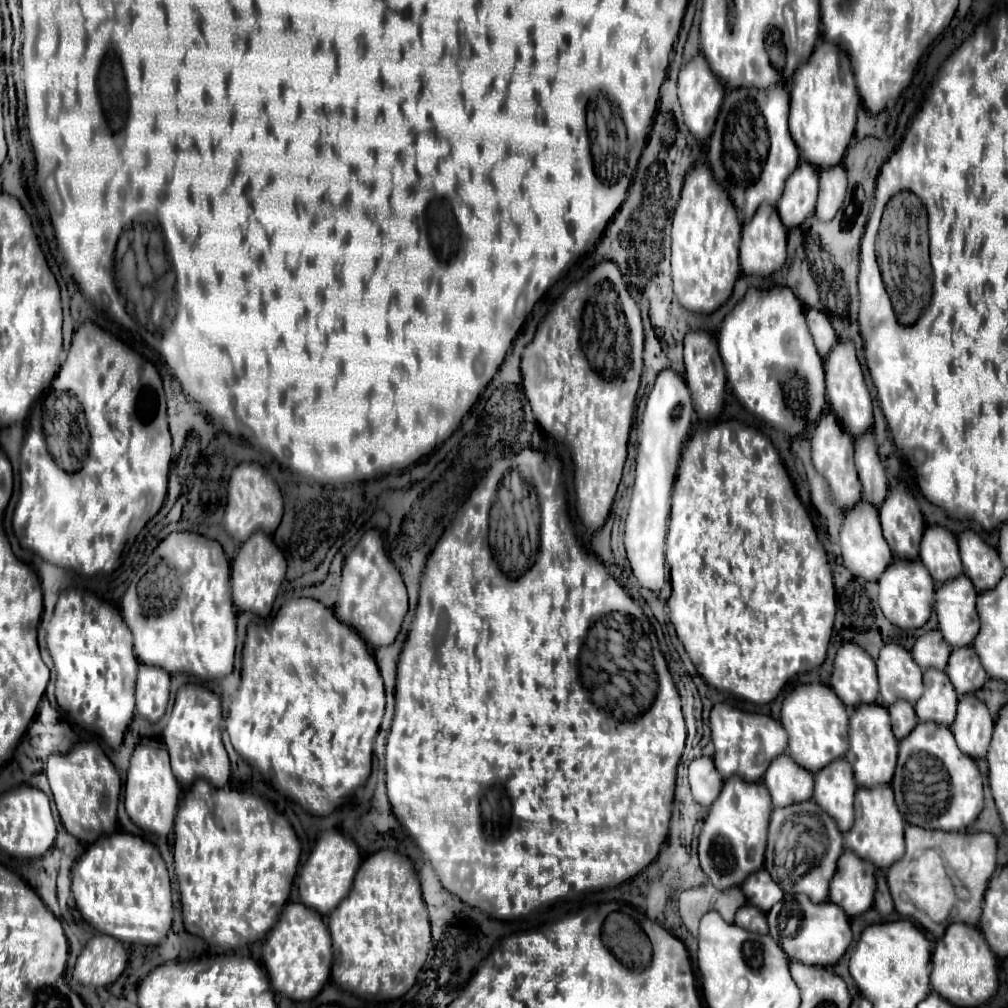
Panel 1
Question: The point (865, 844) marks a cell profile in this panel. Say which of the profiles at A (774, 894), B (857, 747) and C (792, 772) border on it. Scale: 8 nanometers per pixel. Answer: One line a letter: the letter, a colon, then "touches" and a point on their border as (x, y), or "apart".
A: apart
B: touches (873, 787)
C: apart

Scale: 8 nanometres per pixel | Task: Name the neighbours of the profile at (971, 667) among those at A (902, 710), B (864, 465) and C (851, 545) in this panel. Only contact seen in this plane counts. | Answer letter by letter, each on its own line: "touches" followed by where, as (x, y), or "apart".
A: apart
B: apart
C: apart

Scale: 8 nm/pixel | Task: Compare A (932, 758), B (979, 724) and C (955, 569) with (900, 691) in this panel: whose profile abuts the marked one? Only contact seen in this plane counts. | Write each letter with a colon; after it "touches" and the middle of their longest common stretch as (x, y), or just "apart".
A: apart
B: apart
C: apart

